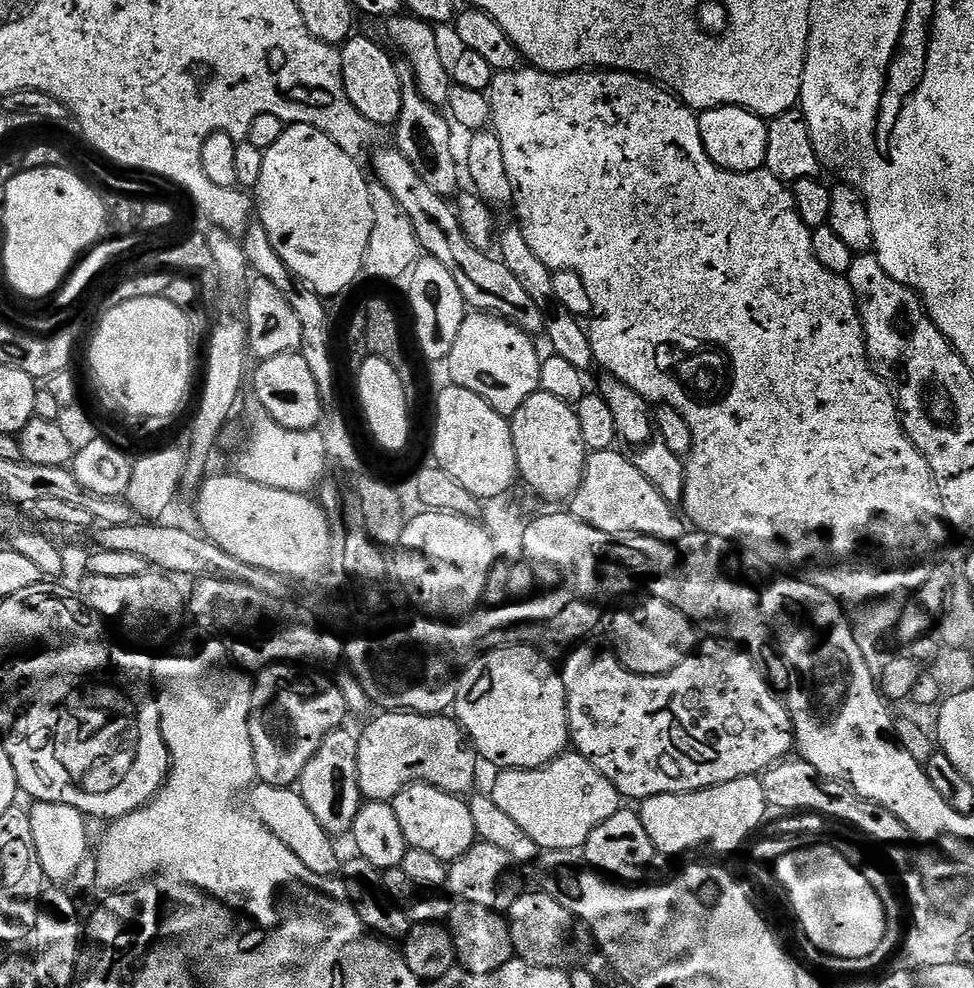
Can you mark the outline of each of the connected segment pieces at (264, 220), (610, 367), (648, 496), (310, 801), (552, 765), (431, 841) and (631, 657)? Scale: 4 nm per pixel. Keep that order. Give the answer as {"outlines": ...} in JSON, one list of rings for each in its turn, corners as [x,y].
{"outlines":[[[[289,123],[284,129],[282,138],[278,138],[278,142],[274,142],[274,146],[264,149],[262,178],[258,178],[258,186],[254,190],[254,212],[258,217],[258,223],[266,230],[266,234],[270,234],[270,242],[274,246],[274,250],[278,250],[278,258],[282,258],[282,262],[286,262],[286,266],[295,274],[297,280],[307,284],[321,298],[329,298],[328,296],[336,296],[339,292],[346,291],[364,272],[366,246],[370,242],[370,230],[374,224],[374,210],[370,206],[369,177],[364,177],[363,170],[356,163],[358,163],[357,157],[342,150],[326,133],[311,124]]],[[[521,66],[514,72],[495,73],[492,78],[492,86],[486,95],[489,102],[492,103],[491,127],[494,129],[496,137],[502,142],[502,158],[506,158],[506,174],[510,178],[510,182],[519,187],[521,184],[524,188],[528,188],[532,184],[532,204],[524,204],[516,212],[517,218],[520,219],[518,227],[520,233],[526,238],[526,246],[530,246],[530,250],[534,250],[534,254],[538,254],[538,258],[542,258],[542,262],[548,268],[553,270],[565,268],[578,273],[586,286],[586,294],[590,294],[592,314],[586,327],[592,343],[592,355],[595,363],[601,364],[607,375],[615,376],[617,380],[621,380],[626,386],[630,386],[630,390],[637,392],[643,400],[647,400],[656,406],[669,404],[671,408],[688,417],[688,425],[692,431],[692,450],[688,453],[684,466],[683,515],[689,521],[692,519],[696,523],[693,525],[699,531],[709,532],[718,538],[731,540],[733,545],[739,546],[741,549],[749,548],[754,555],[761,556],[766,563],[780,568],[776,570],[781,573],[795,574],[807,584],[813,584],[822,590],[826,590],[826,594],[830,594],[834,599],[840,601],[847,611],[848,621],[852,624],[852,633],[858,642],[858,650],[862,650],[862,654],[866,658],[866,666],[870,666],[872,675],[879,678],[884,669],[884,660],[876,647],[879,646],[880,639],[887,632],[891,633],[895,629],[902,610],[910,602],[911,596],[908,595],[911,592],[912,595],[919,593],[928,580],[930,565],[933,563],[933,561],[931,562],[932,555],[939,550],[940,543],[943,542],[944,535],[950,532],[950,528],[945,521],[940,495],[936,493],[936,483],[932,480],[932,471],[928,469],[926,458],[922,458],[922,454],[916,449],[914,442],[910,442],[910,438],[902,430],[900,409],[896,406],[893,389],[885,381],[880,380],[878,374],[874,374],[874,370],[868,365],[868,351],[864,345],[864,327],[860,325],[860,311],[856,308],[856,299],[850,290],[848,281],[845,277],[826,270],[826,266],[822,266],[822,262],[818,262],[818,258],[814,258],[812,229],[806,226],[806,222],[802,222],[792,197],[791,187],[766,170],[731,172],[717,166],[706,154],[706,146],[702,146],[697,113],[681,102],[679,96],[665,90],[659,83],[635,72],[617,72],[615,70],[541,72],[539,68]]],[[[619,450],[587,453],[584,477],[570,501],[570,512],[582,522],[615,536],[635,534],[679,538],[686,532],[681,513],[668,504],[654,486],[650,486],[646,474],[642,474],[642,470],[638,470],[638,466],[629,462]]],[[[341,726],[325,737],[310,762],[306,762],[306,770],[302,770],[298,781],[298,791],[306,806],[310,806],[314,818],[318,818],[324,829],[336,838],[340,838],[343,832],[344,835],[351,833],[352,823],[362,803],[356,765],[357,737],[351,736],[346,729]]],[[[575,750],[565,751],[563,756],[554,758],[548,764],[543,764],[540,768],[506,768],[495,773],[496,781],[492,784],[490,789],[490,795],[494,803],[498,806],[498,810],[502,810],[505,814],[513,820],[514,823],[523,830],[530,838],[534,838],[534,842],[540,849],[546,852],[570,852],[575,853],[577,850],[583,849],[586,838],[590,838],[590,834],[594,834],[594,826],[602,826],[602,822],[606,822],[606,818],[611,818],[615,812],[621,811],[622,797],[617,788],[615,788],[610,782],[610,778],[606,778],[600,773],[589,760],[581,756],[579,752]]],[[[408,784],[390,801],[398,822],[402,825],[402,834],[409,848],[427,850],[445,862],[457,860],[477,843],[474,830],[474,818],[470,818],[468,800],[459,795],[443,792],[429,784]]],[[[640,594],[633,604],[620,608],[612,616],[612,644],[616,657],[639,676],[665,676],[698,647],[697,625],[682,610],[662,602],[662,598]]]]}

